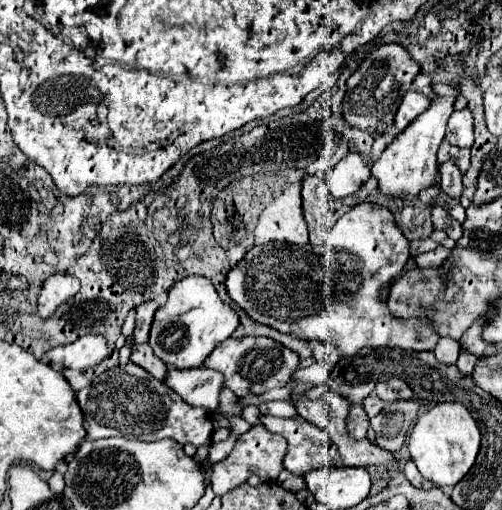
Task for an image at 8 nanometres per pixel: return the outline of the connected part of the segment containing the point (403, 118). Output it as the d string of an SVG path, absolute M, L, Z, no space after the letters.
M407 91L407 95L403 97L401 105L399 105L399 111L395 115L395 121L393 125L403 131L417 115L421 115L421 111L425 111L429 107L429 99L417 91Z

